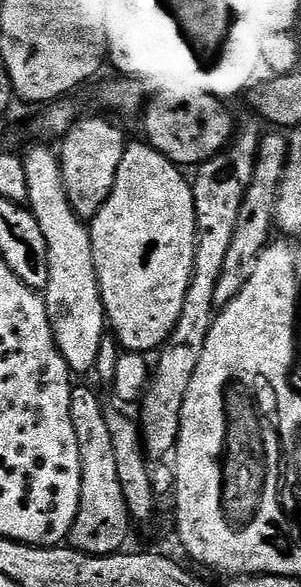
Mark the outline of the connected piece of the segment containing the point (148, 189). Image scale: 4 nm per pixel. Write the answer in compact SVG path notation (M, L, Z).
M139 141L133 145L125 146L122 165L118 165L118 177L114 177L114 189L102 205L102 209L90 220L92 233L92 248L94 249L94 269L98 273L98 285L102 293L102 305L104 306L104 318L111 334L117 344L124 351L138 351L141 353L152 353L168 342L174 325L178 325L178 317L182 317L182 301L186 301L186 289L192 280L194 269L194 253L196 252L196 210L194 209L194 193L187 175L175 163L170 162L162 153L148 146L147 142Z

